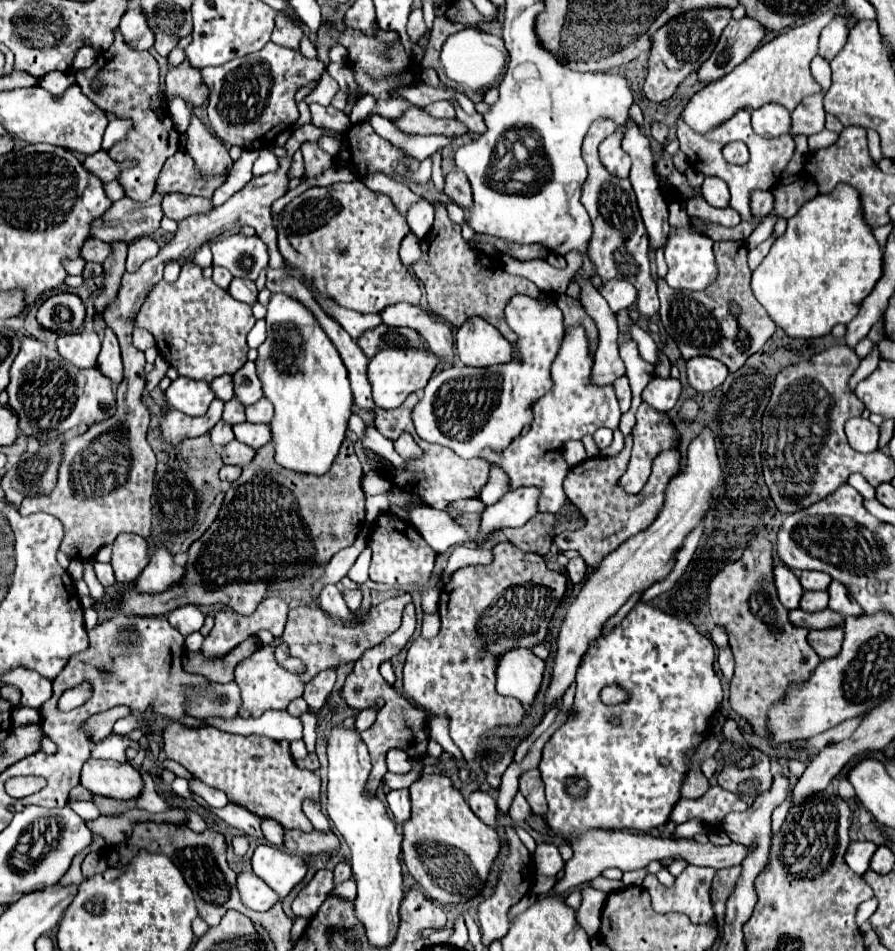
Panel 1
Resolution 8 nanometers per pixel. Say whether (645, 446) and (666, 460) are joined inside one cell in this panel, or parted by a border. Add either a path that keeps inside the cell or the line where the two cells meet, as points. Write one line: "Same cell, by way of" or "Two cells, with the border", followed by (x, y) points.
Two cells, with the border (641, 491), (651, 476), (653, 459), (661, 451), (671, 448), (672, 444), (676, 444), (679, 441)

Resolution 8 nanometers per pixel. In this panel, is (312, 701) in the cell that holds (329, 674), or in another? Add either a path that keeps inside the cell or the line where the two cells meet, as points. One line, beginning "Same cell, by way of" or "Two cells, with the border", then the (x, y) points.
Same cell, by way of (322, 688)

